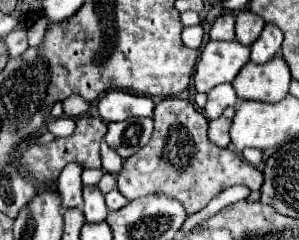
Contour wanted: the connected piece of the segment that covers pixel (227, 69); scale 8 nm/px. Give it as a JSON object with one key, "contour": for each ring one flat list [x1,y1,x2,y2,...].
{"contour":[[207,41,193,75,197,93,207,93,215,85,231,83,247,61,247,45,239,41]]}

